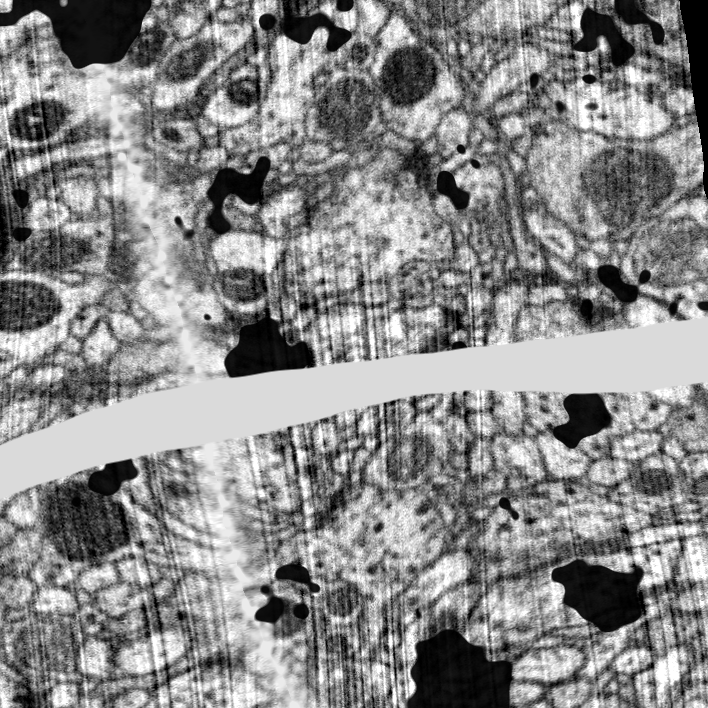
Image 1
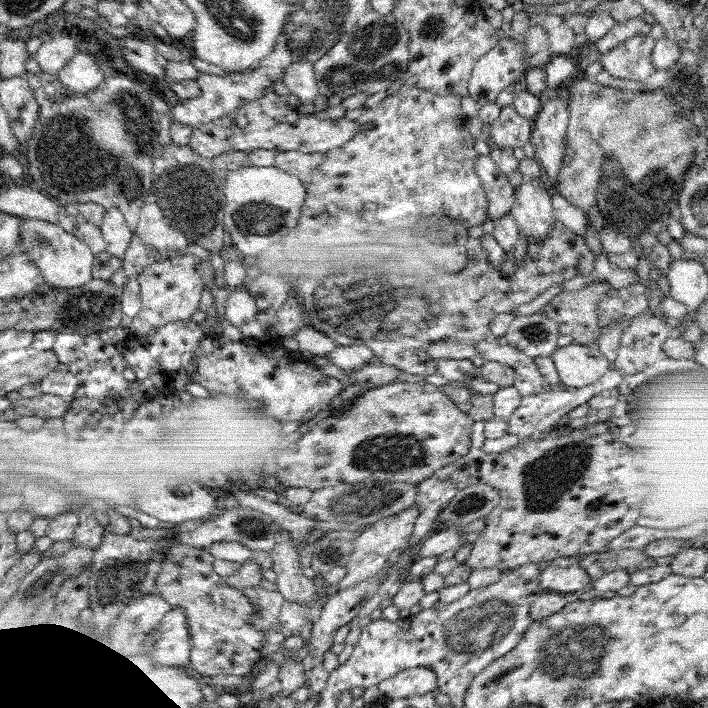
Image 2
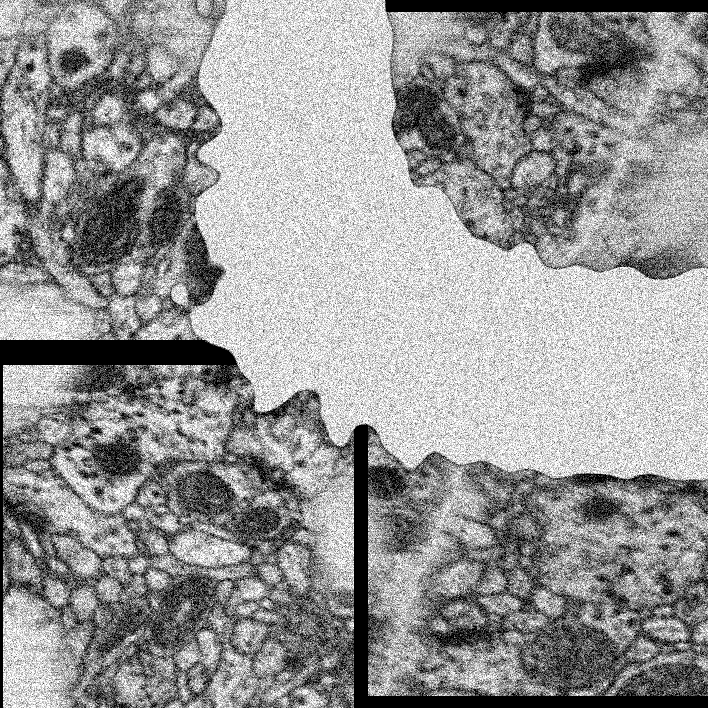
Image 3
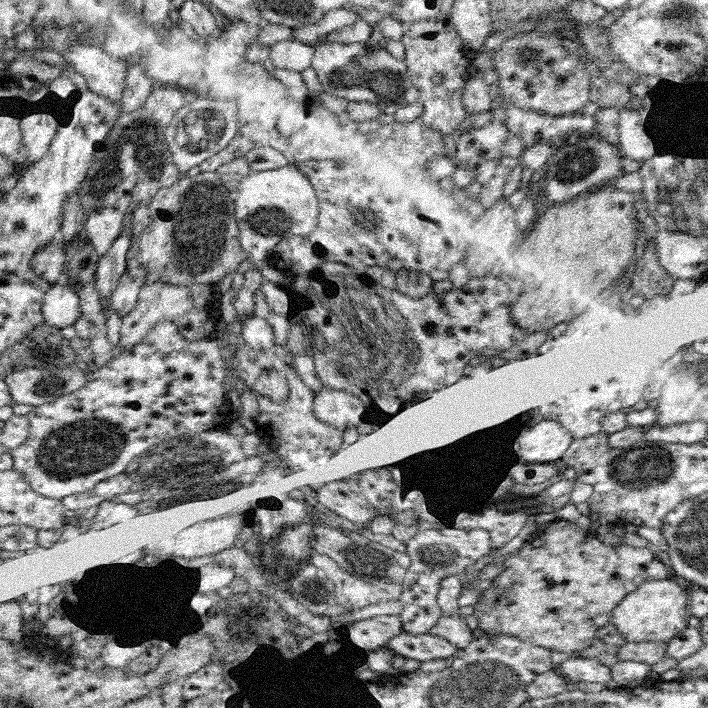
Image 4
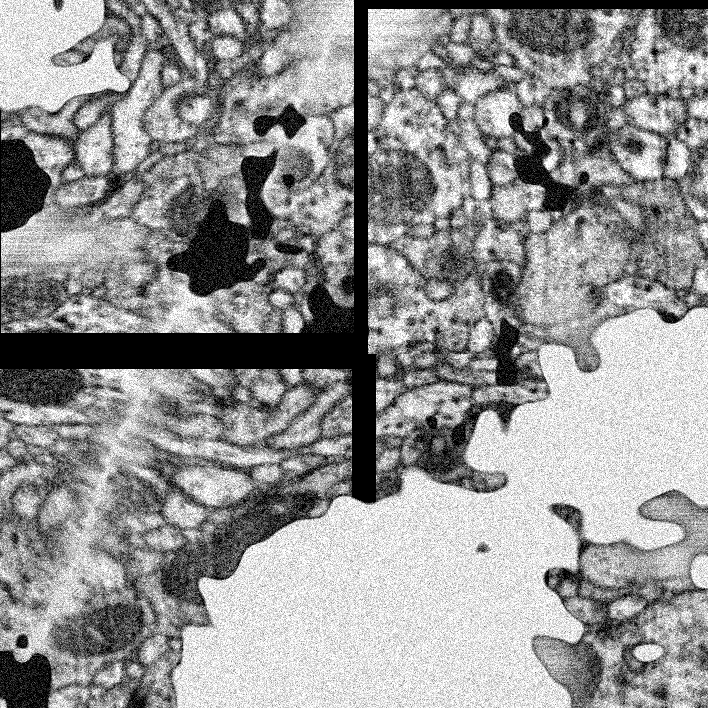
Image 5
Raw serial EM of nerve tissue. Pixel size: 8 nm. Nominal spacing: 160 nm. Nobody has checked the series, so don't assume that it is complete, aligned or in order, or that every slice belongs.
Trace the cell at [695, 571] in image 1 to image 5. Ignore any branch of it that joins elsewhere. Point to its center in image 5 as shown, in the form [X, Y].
[616, 560]

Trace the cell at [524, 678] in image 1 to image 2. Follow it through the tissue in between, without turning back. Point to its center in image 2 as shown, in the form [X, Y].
[571, 579]

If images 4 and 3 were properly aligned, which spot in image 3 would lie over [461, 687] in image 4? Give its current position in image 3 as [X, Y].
[554, 643]

